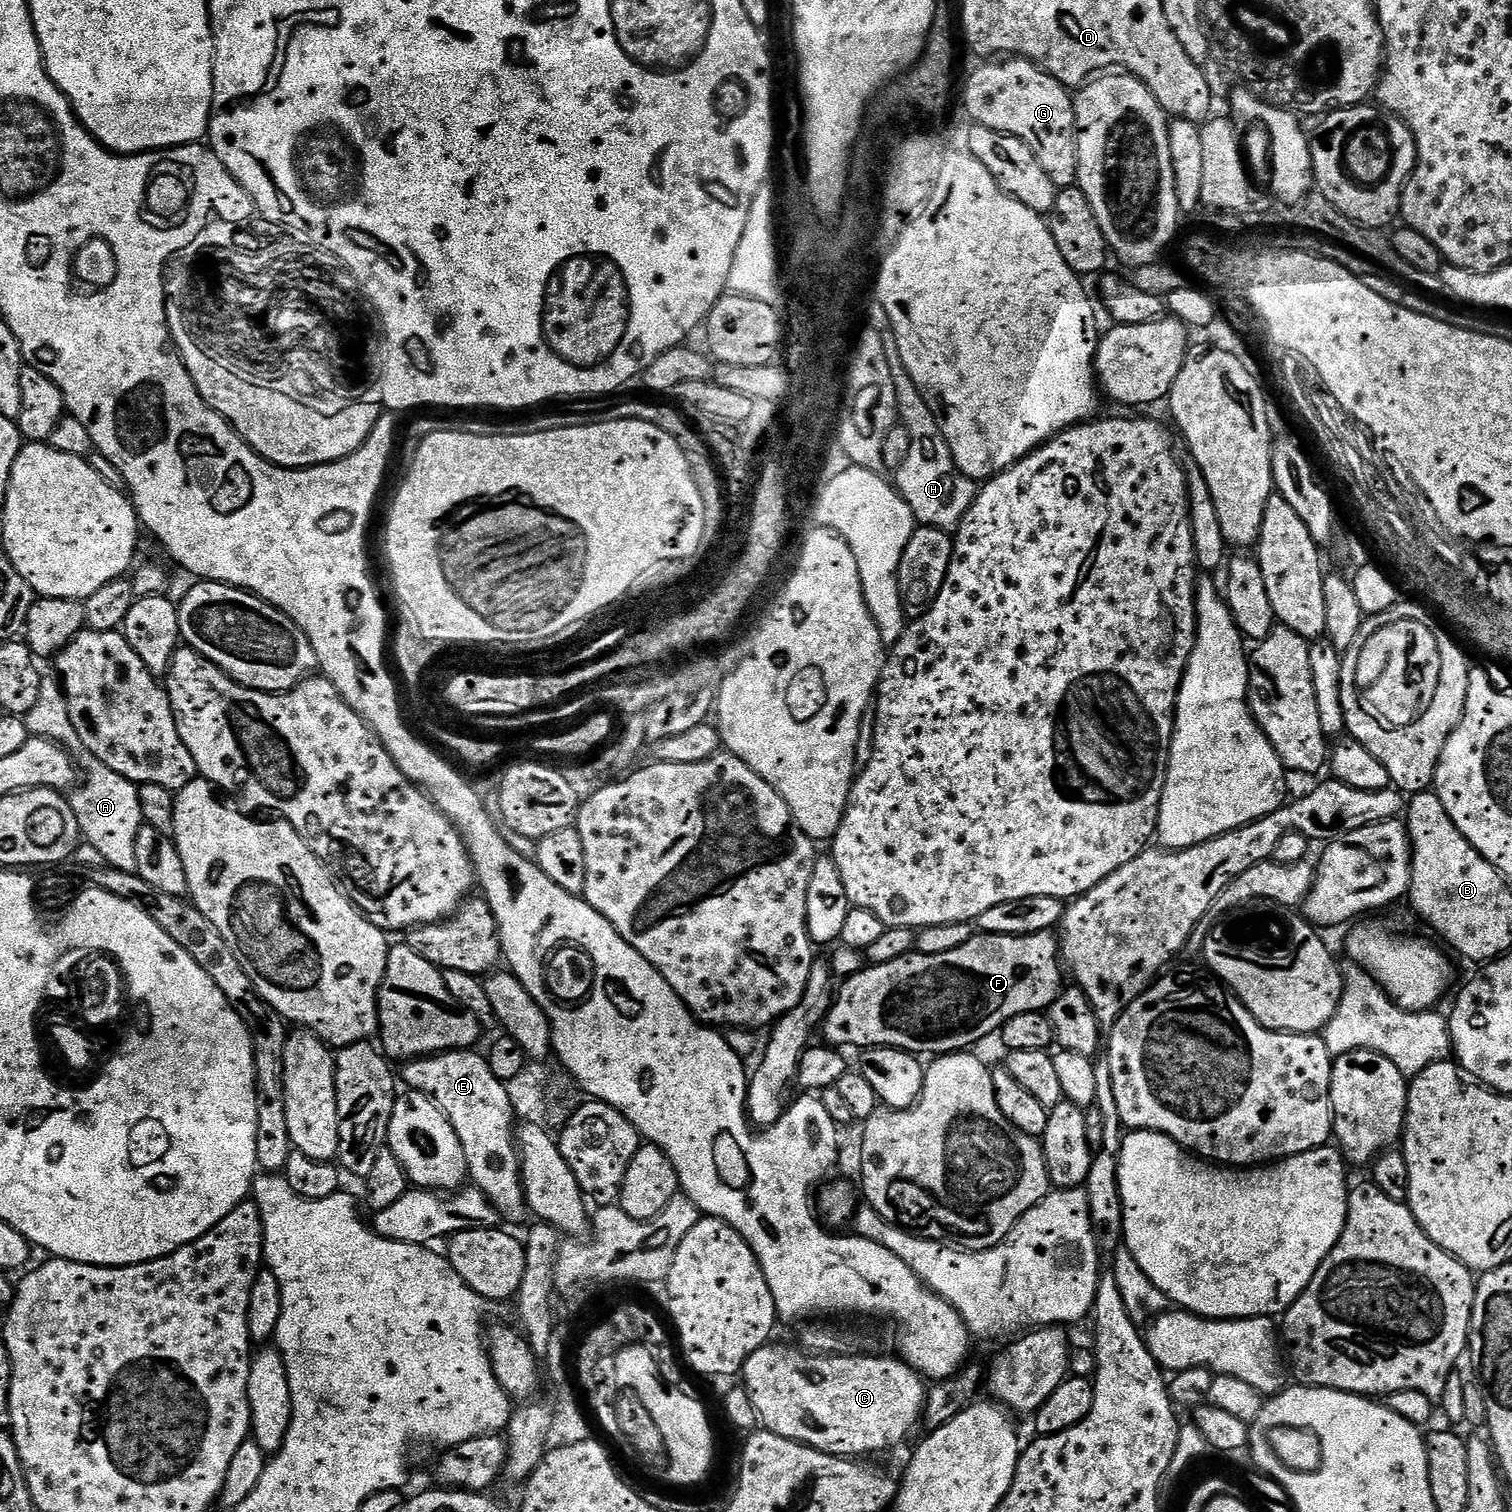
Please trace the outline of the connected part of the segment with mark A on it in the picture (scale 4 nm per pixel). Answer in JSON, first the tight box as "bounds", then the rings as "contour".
{"bounds":[26,675,144,873],"contour":[[[41,675],[38,706],[28,712],[26,719],[29,737],[53,740],[61,748],[68,749],[79,771],[83,777],[84,774],[86,776],[86,782],[77,785],[67,797],[67,802],[78,819],[81,837],[105,859],[103,861],[109,867],[137,873],[137,836],[144,827],[139,785],[108,766],[100,772],[102,760],[80,741],[68,709],[68,698],[55,675]]]}

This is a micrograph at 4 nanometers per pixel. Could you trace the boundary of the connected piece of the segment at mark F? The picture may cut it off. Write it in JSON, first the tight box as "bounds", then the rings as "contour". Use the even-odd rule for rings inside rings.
{"bounds":[822,932,1062,1054],"contour":[[[1039,932],[1033,936],[989,936],[987,934],[973,934],[962,946],[956,950],[946,950],[946,954],[909,954],[898,958],[894,962],[885,964],[874,964],[864,966],[853,976],[847,977],[844,984],[839,985],[832,1001],[832,1009],[824,1018],[822,1033],[829,1045],[844,1046],[840,1044],[849,1044],[855,1050],[865,1048],[900,1048],[904,1052],[921,1054],[920,1052],[932,1052],[931,1054],[947,1054],[949,1052],[959,1052],[961,1050],[971,1049],[971,1044],[976,1044],[979,1040],[984,1040],[988,1035],[999,1033],[1004,1027],[1004,1023],[1018,1014],[1030,1014],[1031,1012],[1044,1012],[1051,1008],[1053,1002],[1060,997],[1062,983],[1060,984],[1060,968],[1062,972],[1062,960],[1058,955],[1058,940],[1052,932]]]}

